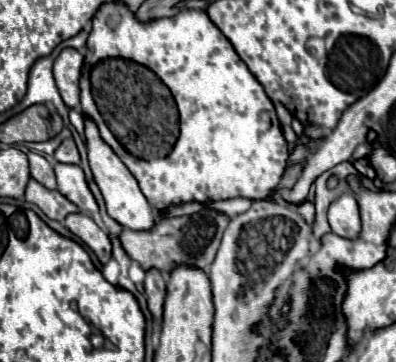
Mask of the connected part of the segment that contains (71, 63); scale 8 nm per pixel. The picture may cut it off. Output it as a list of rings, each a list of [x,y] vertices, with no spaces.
[[[64,49],[54,61],[54,81],[68,109],[80,109],[78,79],[82,69],[82,55],[76,49]]]

